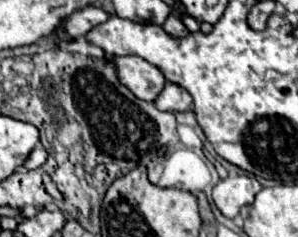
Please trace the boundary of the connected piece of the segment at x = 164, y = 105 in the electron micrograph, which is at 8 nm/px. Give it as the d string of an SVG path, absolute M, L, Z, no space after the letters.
M167 81L163 91L155 99L155 107L161 111L173 111L173 113L189 111L191 109L191 95L183 87Z

